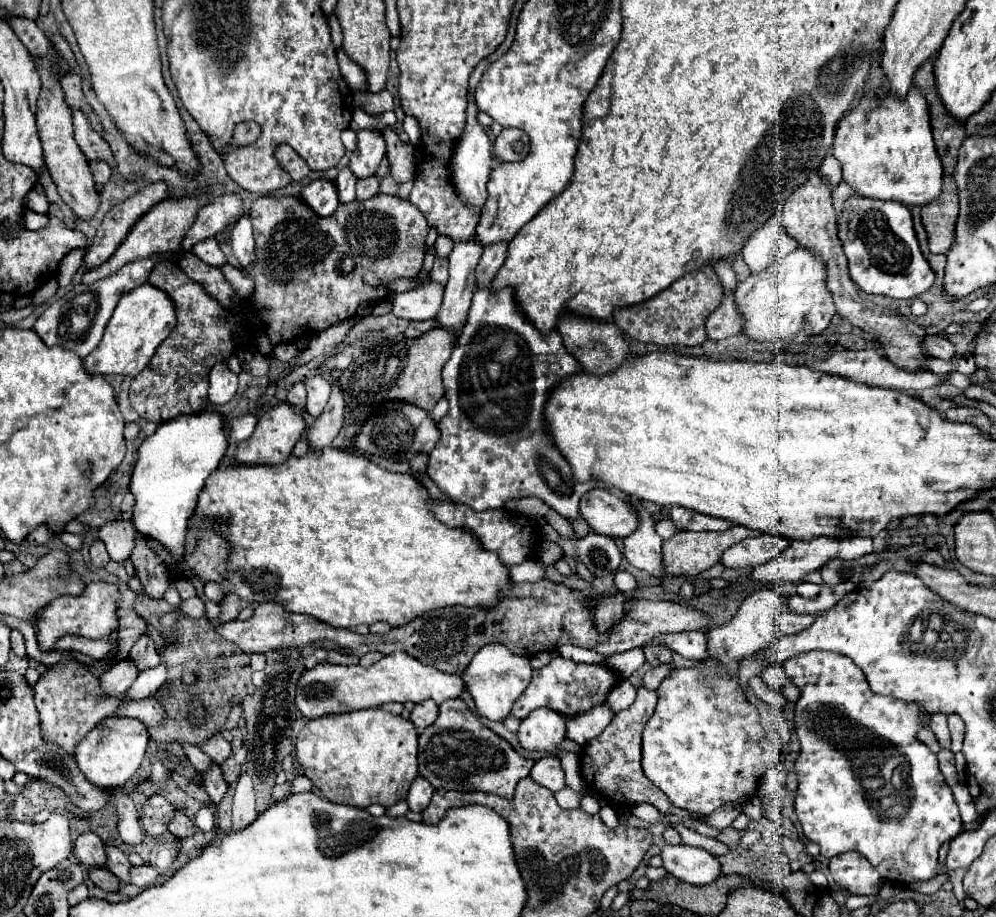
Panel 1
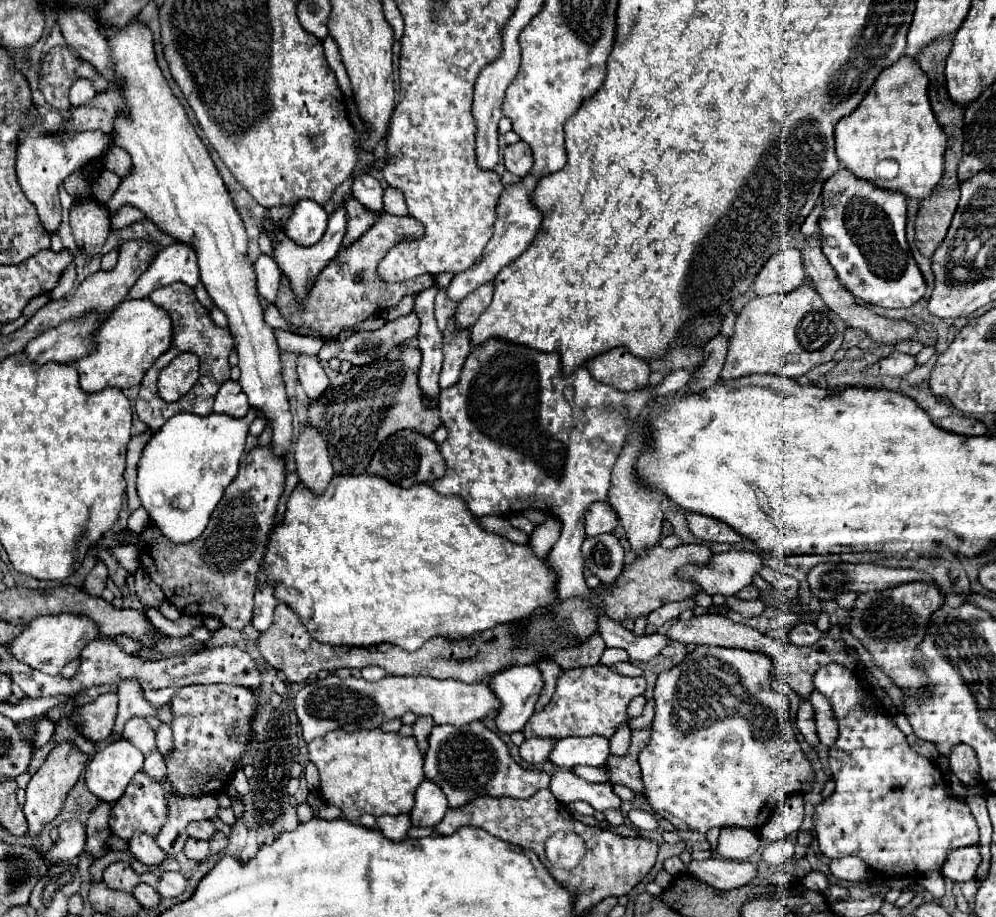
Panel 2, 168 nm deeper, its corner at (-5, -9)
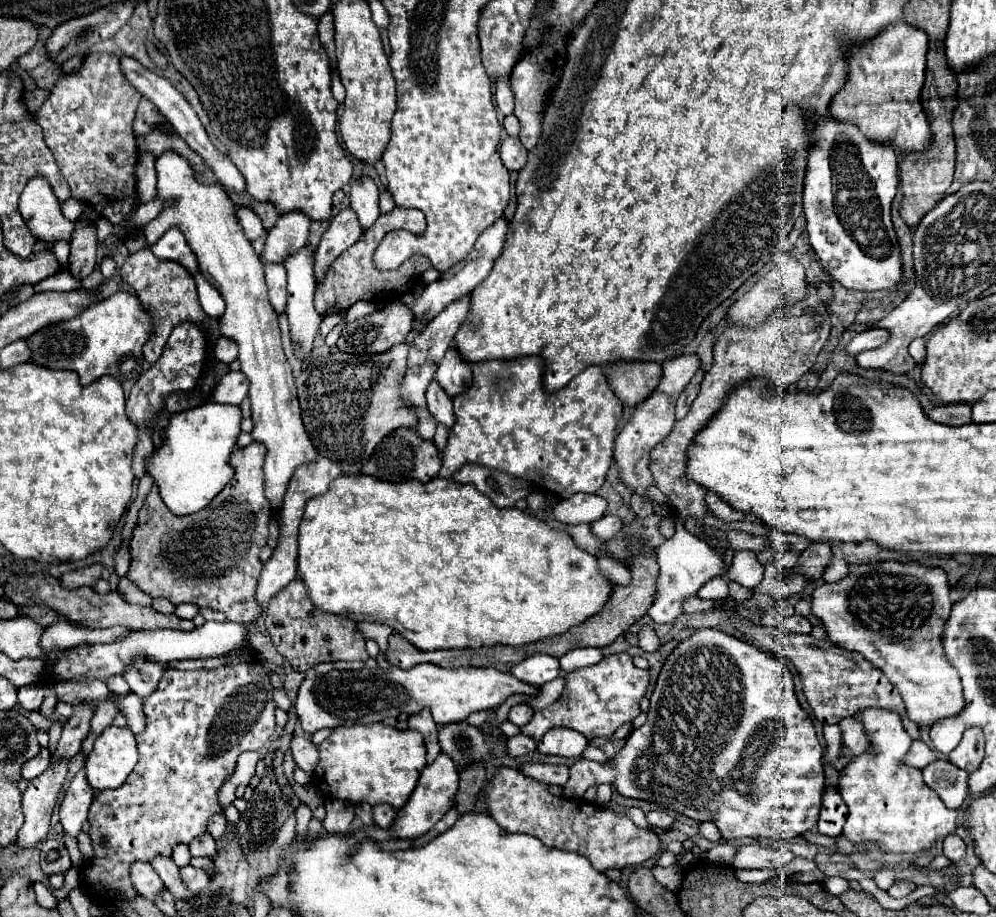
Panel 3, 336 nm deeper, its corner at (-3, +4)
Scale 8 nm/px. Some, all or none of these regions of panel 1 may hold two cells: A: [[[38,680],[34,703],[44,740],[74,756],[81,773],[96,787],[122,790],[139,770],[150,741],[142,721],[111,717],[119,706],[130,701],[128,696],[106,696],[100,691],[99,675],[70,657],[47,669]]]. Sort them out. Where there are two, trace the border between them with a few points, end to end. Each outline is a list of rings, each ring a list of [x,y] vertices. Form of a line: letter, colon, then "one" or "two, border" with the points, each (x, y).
A: two, border (110, 717), (105, 717), (101, 720), (76, 745), (74, 755)

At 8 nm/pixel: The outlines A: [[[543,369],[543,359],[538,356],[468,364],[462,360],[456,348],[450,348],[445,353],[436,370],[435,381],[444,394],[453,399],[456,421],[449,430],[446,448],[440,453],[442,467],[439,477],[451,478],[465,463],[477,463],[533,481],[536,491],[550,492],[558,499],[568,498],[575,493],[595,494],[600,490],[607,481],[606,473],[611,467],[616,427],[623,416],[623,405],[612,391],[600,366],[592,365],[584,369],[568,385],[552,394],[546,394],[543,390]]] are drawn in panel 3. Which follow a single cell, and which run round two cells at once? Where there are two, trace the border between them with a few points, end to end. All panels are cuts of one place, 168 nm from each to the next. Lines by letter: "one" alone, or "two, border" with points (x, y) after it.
A: two, border (471, 364), (471, 385), (453, 399)

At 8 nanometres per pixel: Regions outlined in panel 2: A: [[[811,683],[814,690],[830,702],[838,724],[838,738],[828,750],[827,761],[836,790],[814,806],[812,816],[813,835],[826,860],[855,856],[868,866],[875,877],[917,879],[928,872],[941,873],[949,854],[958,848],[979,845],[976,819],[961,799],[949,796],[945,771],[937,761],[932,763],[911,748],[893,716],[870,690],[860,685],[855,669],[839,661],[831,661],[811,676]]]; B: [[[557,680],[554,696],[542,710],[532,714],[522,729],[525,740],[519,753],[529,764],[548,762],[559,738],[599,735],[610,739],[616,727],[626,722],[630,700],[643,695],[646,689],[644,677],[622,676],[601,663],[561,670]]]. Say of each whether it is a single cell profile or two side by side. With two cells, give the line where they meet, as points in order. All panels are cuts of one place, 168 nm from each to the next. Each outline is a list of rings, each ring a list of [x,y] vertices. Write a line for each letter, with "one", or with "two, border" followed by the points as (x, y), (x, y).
A: one
B: two, border (525, 739), (533, 735), (550, 735), (557, 739)

